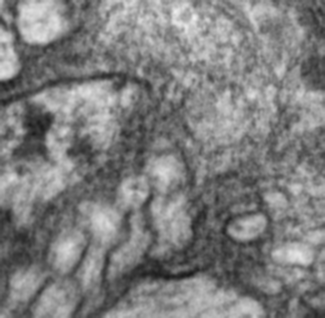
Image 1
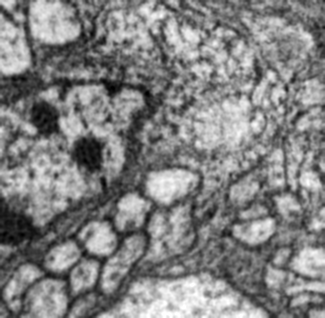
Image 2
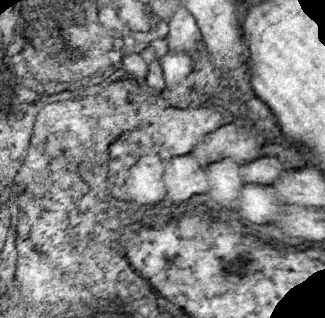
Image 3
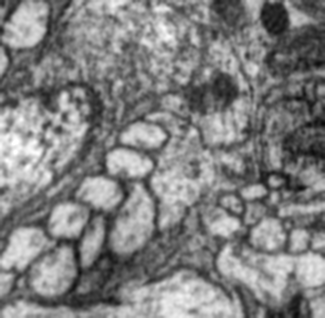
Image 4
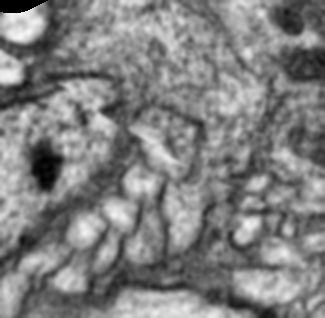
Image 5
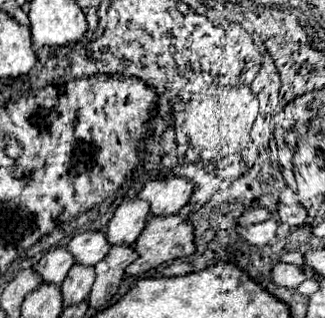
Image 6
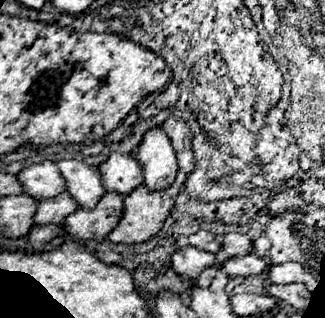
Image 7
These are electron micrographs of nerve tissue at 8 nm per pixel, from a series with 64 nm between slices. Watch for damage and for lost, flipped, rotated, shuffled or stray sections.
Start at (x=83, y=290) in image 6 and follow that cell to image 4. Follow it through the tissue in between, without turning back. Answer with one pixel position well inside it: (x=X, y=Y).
(x=93, y=243)

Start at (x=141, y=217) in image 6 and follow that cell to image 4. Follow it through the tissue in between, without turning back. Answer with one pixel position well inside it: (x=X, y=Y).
(x=125, y=163)

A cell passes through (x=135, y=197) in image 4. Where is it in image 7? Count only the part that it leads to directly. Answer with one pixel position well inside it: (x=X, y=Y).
(x=95, y=225)

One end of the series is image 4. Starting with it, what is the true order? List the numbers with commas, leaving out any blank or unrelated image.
4, 3, 5, 7, 1, 2, 6

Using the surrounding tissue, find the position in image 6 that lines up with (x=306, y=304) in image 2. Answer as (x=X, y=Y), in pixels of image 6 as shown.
(x=309, y=296)

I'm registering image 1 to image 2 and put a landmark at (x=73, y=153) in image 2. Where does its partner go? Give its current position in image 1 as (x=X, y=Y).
(x=68, y=150)

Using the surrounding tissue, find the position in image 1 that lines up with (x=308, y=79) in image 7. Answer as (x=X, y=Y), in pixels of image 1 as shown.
(x=258, y=11)

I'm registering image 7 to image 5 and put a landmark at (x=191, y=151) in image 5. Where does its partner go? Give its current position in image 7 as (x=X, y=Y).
(x=192, y=170)

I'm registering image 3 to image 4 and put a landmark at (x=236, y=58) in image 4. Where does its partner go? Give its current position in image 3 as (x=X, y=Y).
(x=24, y=155)

